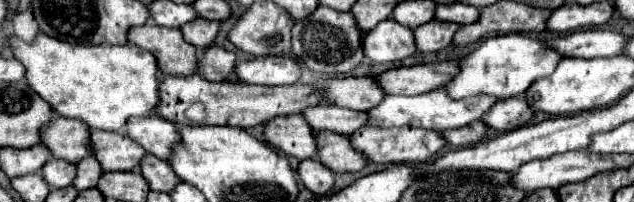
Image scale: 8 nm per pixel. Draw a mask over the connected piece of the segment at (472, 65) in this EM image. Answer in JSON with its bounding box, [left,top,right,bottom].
[445,34,565,100]

